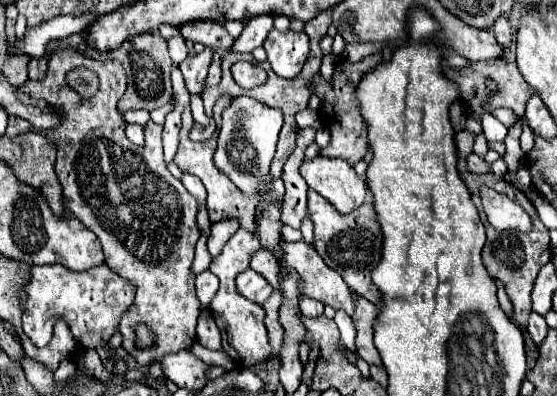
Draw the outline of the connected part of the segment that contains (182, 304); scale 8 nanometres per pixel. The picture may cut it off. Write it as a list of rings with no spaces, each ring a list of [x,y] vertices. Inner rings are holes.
[[[64,48],[54,50],[48,60],[48,74],[40,80],[28,80],[18,89],[28,96],[42,98],[50,106],[56,106],[60,114],[64,114],[62,128],[84,128],[86,130],[50,130],[50,138],[58,146],[56,158],[56,174],[64,188],[64,206],[68,212],[78,218],[88,230],[92,230],[104,250],[106,264],[118,276],[130,280],[136,286],[136,296],[128,312],[122,316],[120,334],[122,334],[122,348],[134,356],[140,364],[148,364],[154,358],[160,358],[160,352],[178,352],[182,348],[190,348],[194,344],[194,328],[196,318],[200,314],[200,302],[194,292],[194,274],[192,274],[192,260],[194,260],[194,246],[200,238],[196,228],[196,198],[182,186],[178,178],[174,178],[168,168],[164,170],[164,152],[162,152],[162,126],[156,122],[148,122],[146,126],[146,144],[134,146],[124,134],[124,120],[116,110],[118,98],[124,94],[126,76],[120,62],[98,62],[78,52]],[[86,64],[86,68],[94,70],[100,78],[100,90],[94,98],[84,100],[72,88],[66,86],[66,74],[70,68]],[[146,324],[154,334],[154,344],[148,348],[136,348],[136,326]]]

